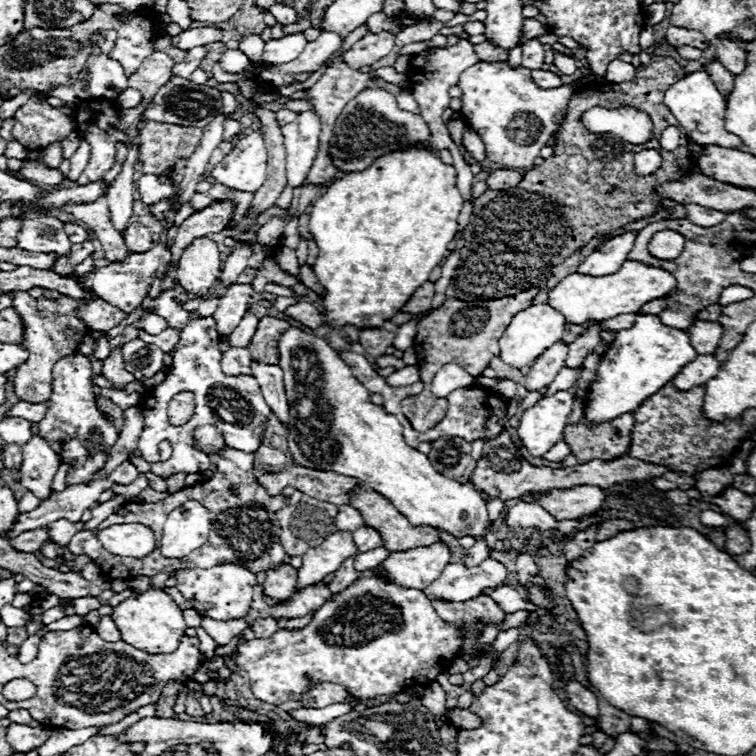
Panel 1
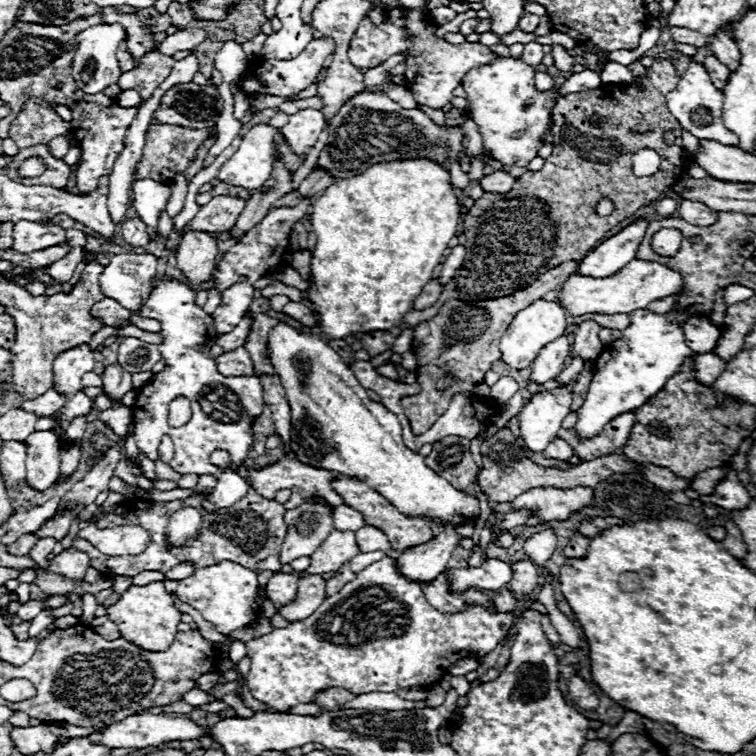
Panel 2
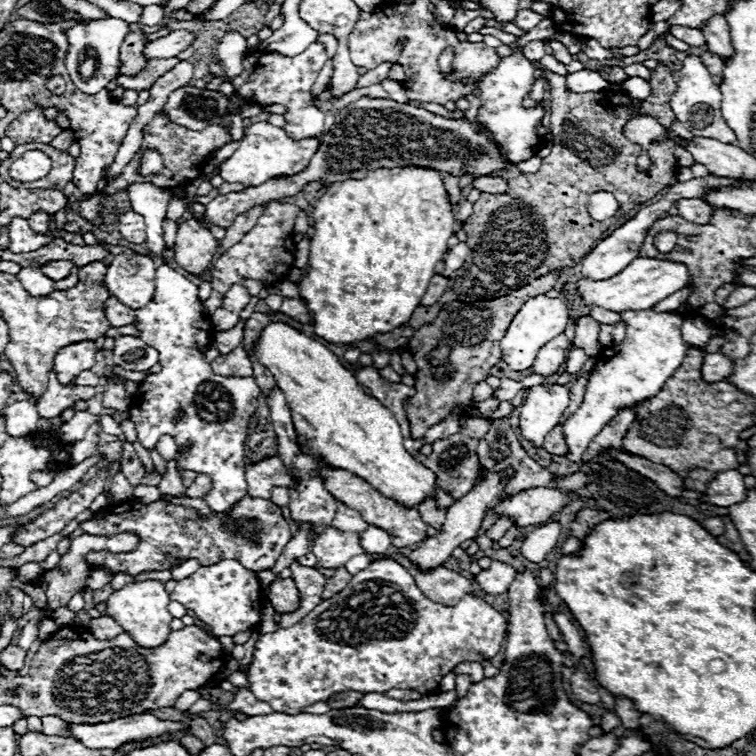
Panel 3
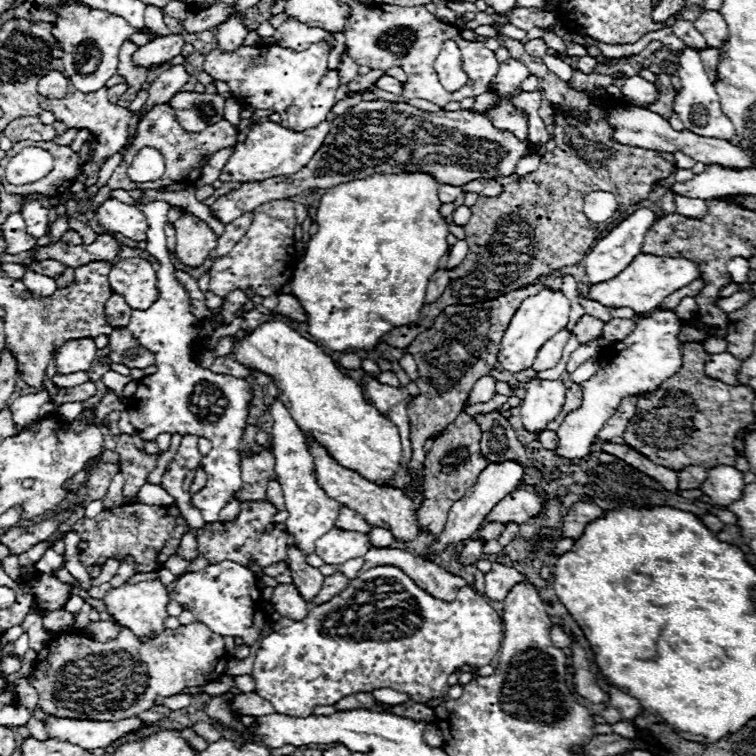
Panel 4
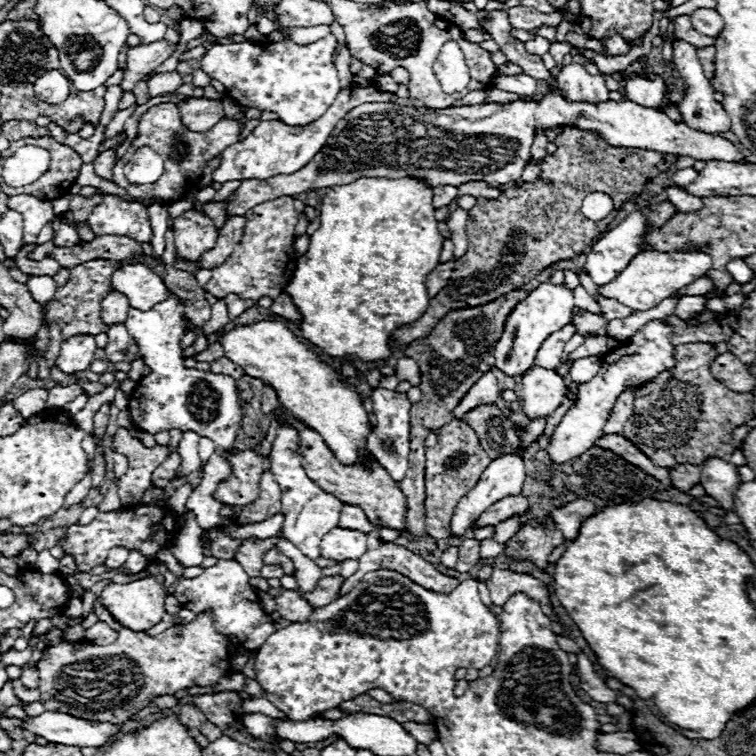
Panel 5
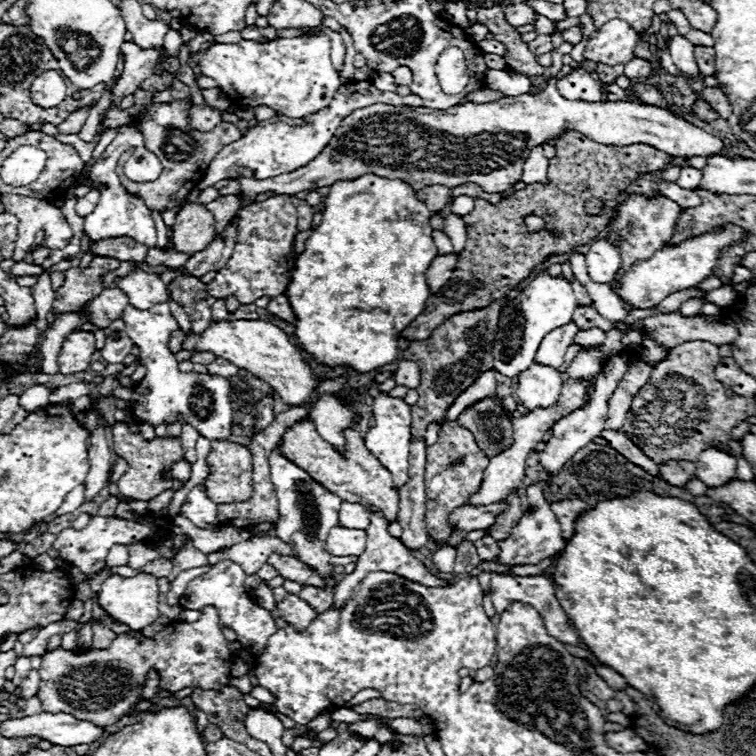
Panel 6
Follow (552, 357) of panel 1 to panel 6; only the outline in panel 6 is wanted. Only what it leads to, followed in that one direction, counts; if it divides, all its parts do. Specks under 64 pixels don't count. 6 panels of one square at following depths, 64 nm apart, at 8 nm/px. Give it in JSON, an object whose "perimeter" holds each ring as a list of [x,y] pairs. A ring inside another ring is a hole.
{"perimeter":[[[574,322],[564,324],[562,328],[556,328],[550,332],[550,336],[544,336],[538,352],[536,352],[536,362],[546,364],[552,368],[560,368],[564,362],[564,354],[568,346],[574,342],[574,336],[578,334],[578,326]]]}

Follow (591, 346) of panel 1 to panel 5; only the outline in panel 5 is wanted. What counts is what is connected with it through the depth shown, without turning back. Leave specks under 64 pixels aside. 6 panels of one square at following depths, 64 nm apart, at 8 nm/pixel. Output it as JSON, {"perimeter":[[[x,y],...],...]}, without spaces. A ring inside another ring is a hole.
{"perimeter":[[[580,310],[578,314],[574,314],[572,324],[576,326],[578,334],[598,334],[598,336],[604,336],[606,328],[608,328],[608,322],[602,316],[586,312],[586,310]]]}

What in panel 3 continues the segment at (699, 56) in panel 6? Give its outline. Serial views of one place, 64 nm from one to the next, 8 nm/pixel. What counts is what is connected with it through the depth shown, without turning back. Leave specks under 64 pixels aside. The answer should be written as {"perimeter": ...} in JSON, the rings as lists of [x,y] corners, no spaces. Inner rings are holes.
{"perimeter":[[[702,52],[700,54],[700,58],[702,58],[702,62],[706,64],[706,70],[710,72],[710,78],[714,80],[714,84],[720,84],[722,80],[722,66],[724,66],[724,62],[722,62],[722,58],[720,56],[716,56],[714,52]]]}

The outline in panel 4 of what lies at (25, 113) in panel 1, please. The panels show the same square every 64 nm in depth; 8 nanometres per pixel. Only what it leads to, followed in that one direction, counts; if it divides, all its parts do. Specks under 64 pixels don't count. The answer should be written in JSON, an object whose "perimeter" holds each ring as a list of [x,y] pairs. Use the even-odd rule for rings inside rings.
{"perimeter":[[[36,116],[12,120],[2,134],[8,136],[12,142],[18,142],[18,140],[54,140],[56,138],[56,130],[52,126],[40,124],[40,120]]]}

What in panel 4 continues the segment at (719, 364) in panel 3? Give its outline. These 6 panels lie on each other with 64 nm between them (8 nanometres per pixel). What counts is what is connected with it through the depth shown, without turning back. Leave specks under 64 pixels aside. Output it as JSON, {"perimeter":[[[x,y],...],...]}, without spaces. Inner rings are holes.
{"perimeter":[[[722,352],[722,354],[710,354],[706,362],[706,376],[720,380],[728,386],[740,386],[738,382],[738,370],[740,370],[740,360],[736,360],[732,354]]]}

